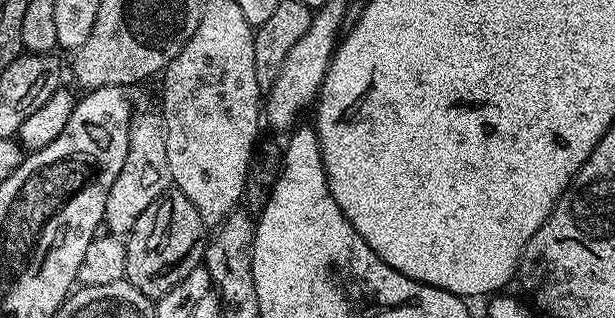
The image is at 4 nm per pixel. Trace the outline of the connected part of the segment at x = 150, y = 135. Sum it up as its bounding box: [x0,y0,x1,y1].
[104,110,170,236]

